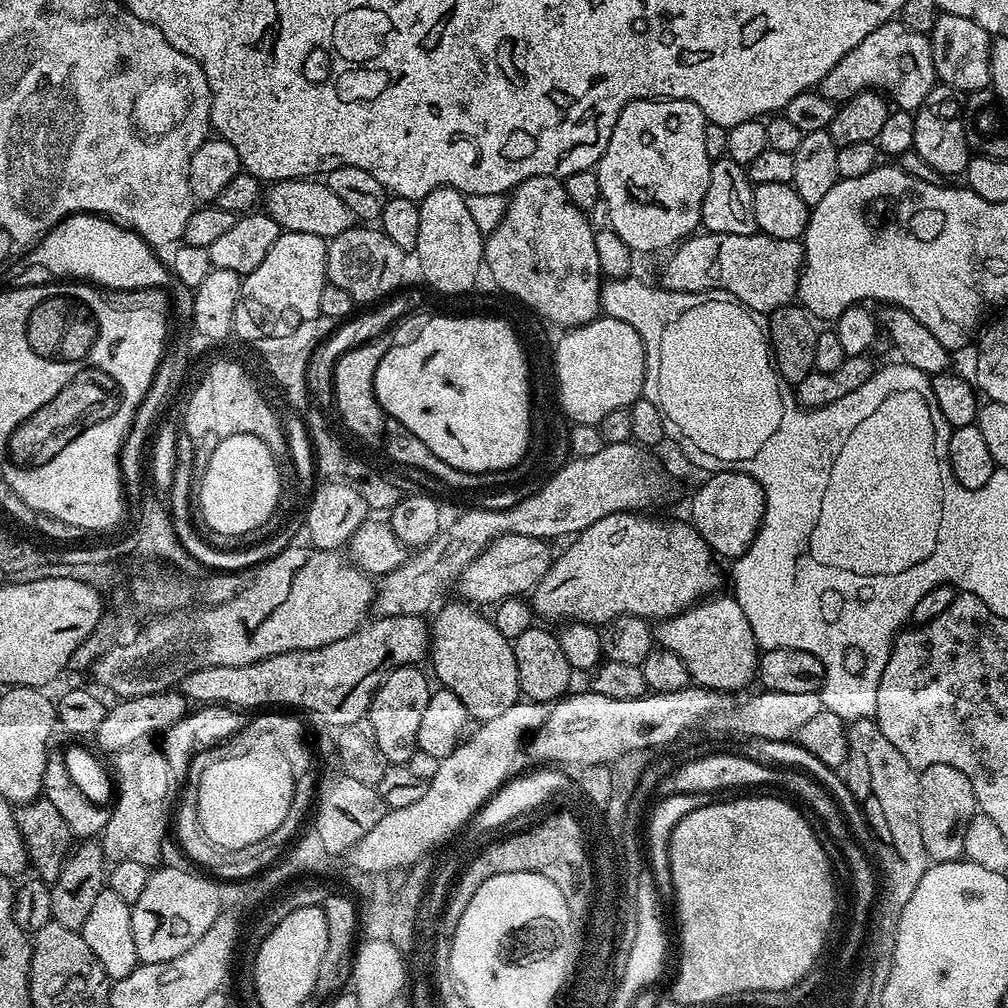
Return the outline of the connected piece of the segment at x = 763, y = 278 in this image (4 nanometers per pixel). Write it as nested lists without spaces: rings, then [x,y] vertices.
[[[701,231],[680,241],[671,249],[668,261],[660,272],[659,287],[669,292],[702,292],[715,290],[728,292],[735,300],[753,312],[753,314],[771,314],[782,306],[793,303],[800,290],[800,271],[804,269],[804,246],[800,240],[770,238],[759,231],[754,234],[718,234]]]

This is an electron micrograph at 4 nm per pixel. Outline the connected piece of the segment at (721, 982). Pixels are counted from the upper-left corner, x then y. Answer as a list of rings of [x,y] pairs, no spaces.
[[[750,794],[741,800],[731,800],[725,804],[702,806],[678,826],[674,826],[670,838],[670,866],[672,881],[676,891],[674,907],[680,911],[680,969],[676,972],[676,981],[672,984],[671,999],[684,1005],[700,1003],[703,1006],[715,1005],[718,1002],[718,992],[725,998],[731,998],[736,993],[736,984],[781,984],[784,976],[792,976],[792,968],[808,968],[808,952],[817,952],[818,934],[825,933],[826,910],[832,904],[832,888],[826,884],[826,865],[824,855],[818,854],[816,840],[811,838],[817,834],[817,829],[808,825],[808,820],[792,804],[779,800],[776,796],[756,796]]]

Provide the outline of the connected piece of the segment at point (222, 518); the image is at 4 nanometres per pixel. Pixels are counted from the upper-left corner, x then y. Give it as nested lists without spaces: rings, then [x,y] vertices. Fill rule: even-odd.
[[[234,434],[220,440],[210,455],[205,476],[201,479],[198,503],[211,531],[246,534],[262,526],[270,514],[278,511],[280,493],[279,470],[266,443],[262,438],[254,438],[254,434]]]

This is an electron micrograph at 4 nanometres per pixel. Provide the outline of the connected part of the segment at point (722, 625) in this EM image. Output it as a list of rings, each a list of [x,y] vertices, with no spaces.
[[[713,594],[687,611],[659,621],[654,628],[654,640],[659,647],[678,654],[678,658],[686,662],[689,677],[699,687],[729,694],[757,679],[758,645],[735,595],[720,595]]]

